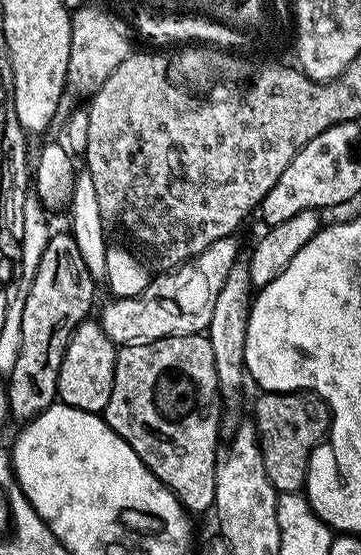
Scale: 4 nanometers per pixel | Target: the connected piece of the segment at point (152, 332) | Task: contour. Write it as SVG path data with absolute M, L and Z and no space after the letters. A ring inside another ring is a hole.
M234 236L225 239L217 239L201 255L194 257L192 261L172 268L170 271L163 271L163 274L152 276L150 283L141 291L139 297L116 297L108 300L108 305L100 313L97 313L99 326L109 335L109 339L114 341L116 346L133 345L140 341L156 341L166 337L184 337L190 333L203 333L209 327L213 319L213 303L217 303L217 294L221 292L221 286L225 284L225 279L229 271L235 266L235 262L240 260L239 245L235 242Z

